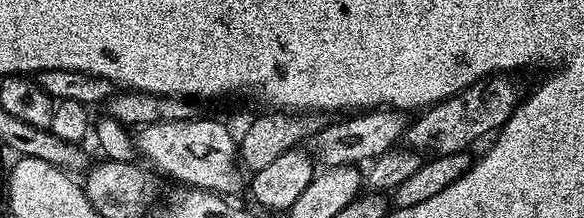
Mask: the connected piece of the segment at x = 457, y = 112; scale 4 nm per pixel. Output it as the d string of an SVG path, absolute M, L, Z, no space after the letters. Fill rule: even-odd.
M496 73L483 77L477 83L465 87L457 95L430 106L418 114L416 121L407 126L405 141L417 152L431 157L462 153L474 141L482 137L490 138L503 124L510 119L513 111L519 108L521 92L514 76ZM491 133L491 134L490 134Z

